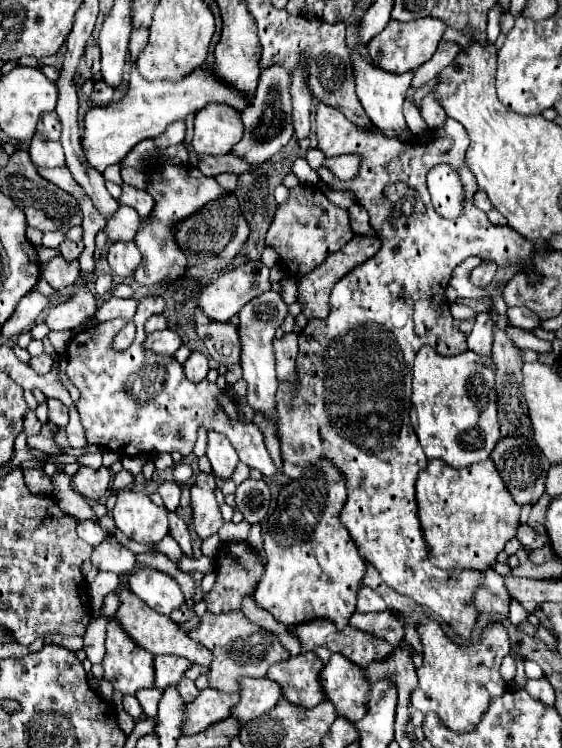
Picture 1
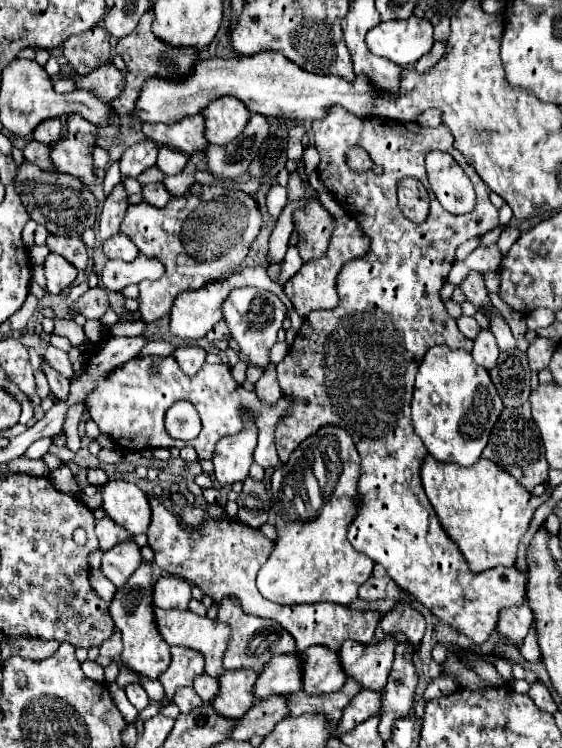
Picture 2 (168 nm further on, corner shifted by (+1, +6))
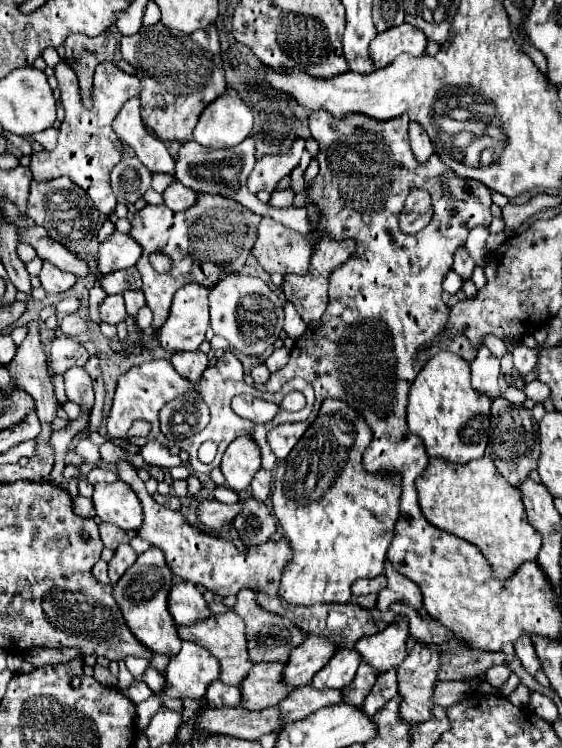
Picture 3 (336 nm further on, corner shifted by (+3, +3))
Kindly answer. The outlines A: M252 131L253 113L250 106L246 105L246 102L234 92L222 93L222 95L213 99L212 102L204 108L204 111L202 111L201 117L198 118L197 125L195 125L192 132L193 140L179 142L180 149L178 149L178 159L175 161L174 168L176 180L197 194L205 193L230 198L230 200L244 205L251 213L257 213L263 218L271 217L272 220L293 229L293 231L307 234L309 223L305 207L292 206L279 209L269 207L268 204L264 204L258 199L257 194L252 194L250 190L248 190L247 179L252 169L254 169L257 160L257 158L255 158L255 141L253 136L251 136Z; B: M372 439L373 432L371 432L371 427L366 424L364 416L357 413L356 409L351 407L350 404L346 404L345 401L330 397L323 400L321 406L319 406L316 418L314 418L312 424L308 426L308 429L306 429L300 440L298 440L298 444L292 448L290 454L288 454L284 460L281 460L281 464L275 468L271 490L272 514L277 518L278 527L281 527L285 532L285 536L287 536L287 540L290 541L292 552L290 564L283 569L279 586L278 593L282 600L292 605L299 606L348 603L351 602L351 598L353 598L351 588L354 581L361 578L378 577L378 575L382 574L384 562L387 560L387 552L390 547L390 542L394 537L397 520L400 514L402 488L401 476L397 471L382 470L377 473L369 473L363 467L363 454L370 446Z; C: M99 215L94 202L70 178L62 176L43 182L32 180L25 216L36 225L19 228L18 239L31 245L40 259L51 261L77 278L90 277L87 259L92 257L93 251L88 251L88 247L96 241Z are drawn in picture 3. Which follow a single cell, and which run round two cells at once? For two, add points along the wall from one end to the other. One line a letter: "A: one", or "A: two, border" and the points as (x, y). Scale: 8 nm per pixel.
A: two, border (251, 136), (228, 148), (206, 148), (193, 140)
B: one
C: two, border (36, 225), (40, 224), (43, 226), (57, 242), (86, 260)

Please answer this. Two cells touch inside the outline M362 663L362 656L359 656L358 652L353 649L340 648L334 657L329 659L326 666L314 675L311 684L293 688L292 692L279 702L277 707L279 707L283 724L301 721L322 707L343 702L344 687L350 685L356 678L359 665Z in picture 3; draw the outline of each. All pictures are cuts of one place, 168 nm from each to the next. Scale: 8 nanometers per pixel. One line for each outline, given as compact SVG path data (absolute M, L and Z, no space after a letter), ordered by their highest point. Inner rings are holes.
M340 648L311 681L315 689L343 689L356 678L362 656L353 649Z
M308 684L293 688L277 707L283 724L289 724L309 717L322 707L341 703L343 698L343 689L315 689L312 684Z

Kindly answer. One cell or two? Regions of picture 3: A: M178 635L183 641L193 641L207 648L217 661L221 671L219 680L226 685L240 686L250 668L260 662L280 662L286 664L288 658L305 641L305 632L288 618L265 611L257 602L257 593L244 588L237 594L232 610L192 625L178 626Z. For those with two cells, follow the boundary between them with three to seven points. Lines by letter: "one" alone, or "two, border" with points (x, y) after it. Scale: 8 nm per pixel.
A: two, border (232, 610), (244, 622), (247, 652), (249, 659), (254, 664)

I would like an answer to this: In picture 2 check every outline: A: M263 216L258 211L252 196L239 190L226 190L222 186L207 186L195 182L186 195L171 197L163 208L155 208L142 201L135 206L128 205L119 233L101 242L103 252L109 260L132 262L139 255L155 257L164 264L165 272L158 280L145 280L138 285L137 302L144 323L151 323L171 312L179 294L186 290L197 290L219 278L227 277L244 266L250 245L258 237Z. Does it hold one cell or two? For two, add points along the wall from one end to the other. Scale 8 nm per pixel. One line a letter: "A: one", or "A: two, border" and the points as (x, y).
A: two, border (119, 233), (123, 233), (141, 254)

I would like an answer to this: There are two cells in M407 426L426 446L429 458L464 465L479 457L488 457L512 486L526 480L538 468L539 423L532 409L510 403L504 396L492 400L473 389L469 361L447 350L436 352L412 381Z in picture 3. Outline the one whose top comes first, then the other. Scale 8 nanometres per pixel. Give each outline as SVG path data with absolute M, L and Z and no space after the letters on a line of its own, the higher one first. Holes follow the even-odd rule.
M441 349L412 381L408 392L407 426L426 446L429 458L464 465L485 456L491 403L490 396L473 389L469 361Z
M504 396L492 400L489 416L489 440L485 457L494 461L502 477L515 486L526 480L531 471L538 468L541 448L539 448L539 423L534 419L532 409L523 404L510 403Z

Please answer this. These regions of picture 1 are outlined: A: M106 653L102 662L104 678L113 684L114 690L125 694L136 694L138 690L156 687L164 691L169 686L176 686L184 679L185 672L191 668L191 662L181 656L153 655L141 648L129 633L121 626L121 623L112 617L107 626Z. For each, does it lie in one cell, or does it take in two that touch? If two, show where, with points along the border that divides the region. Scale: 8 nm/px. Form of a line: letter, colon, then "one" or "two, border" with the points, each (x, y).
A: two, border (154, 655), (154, 671), (154, 686)

